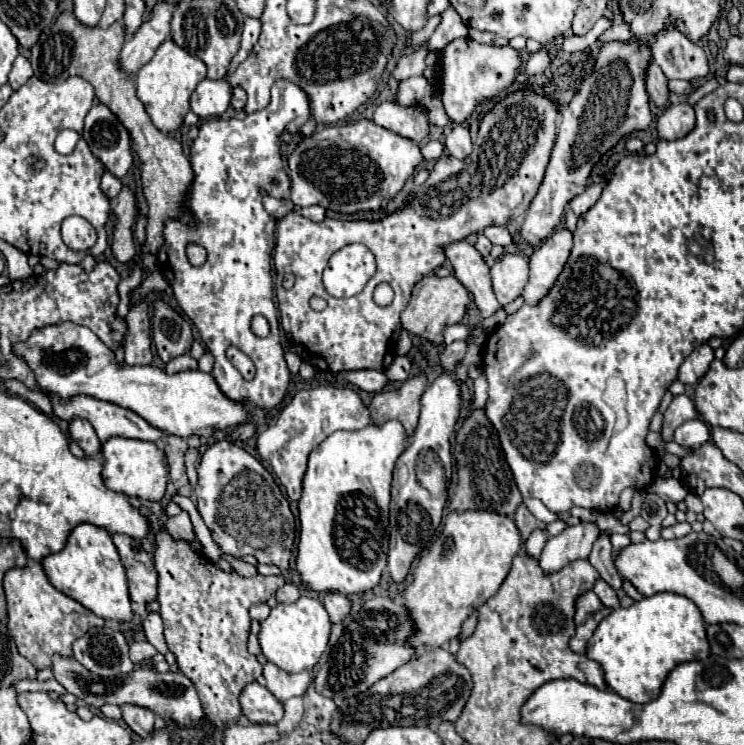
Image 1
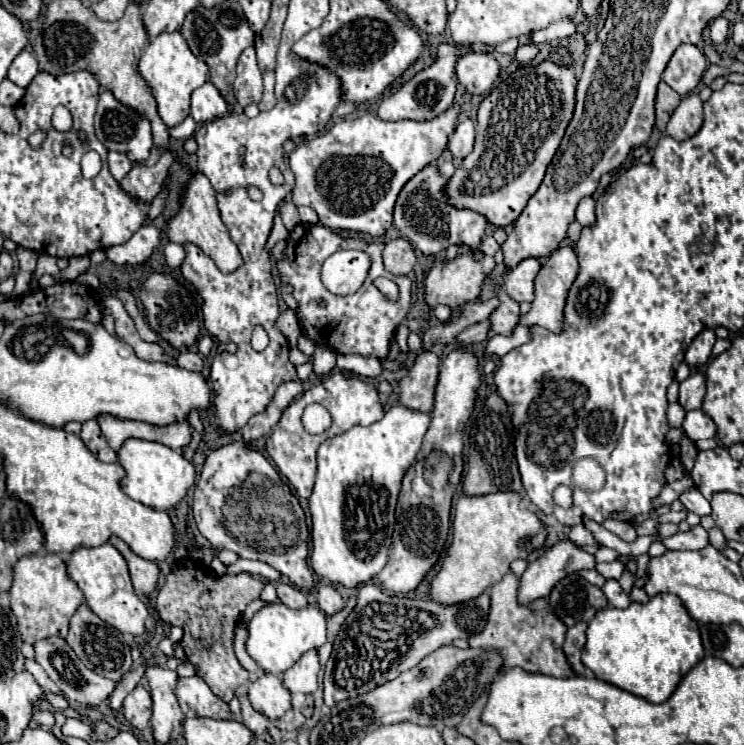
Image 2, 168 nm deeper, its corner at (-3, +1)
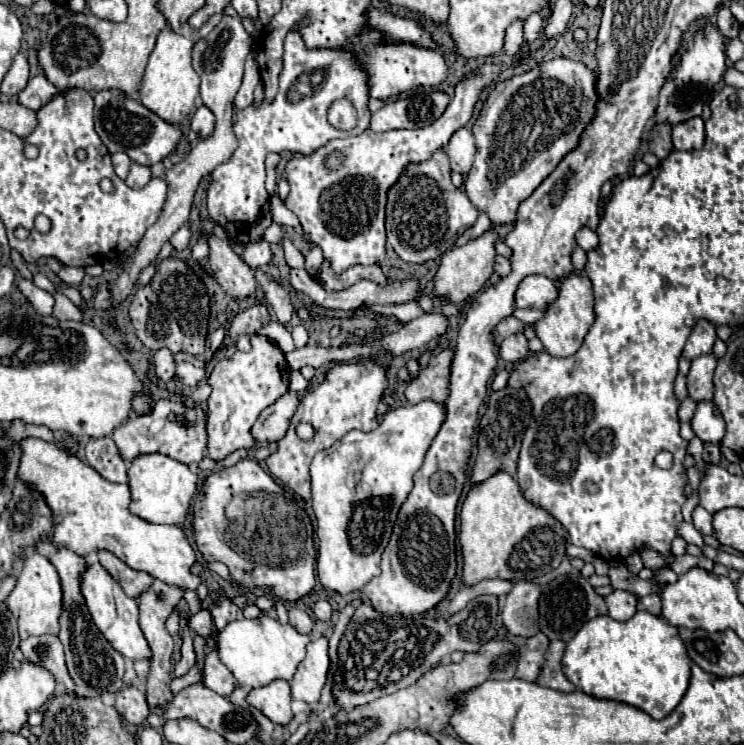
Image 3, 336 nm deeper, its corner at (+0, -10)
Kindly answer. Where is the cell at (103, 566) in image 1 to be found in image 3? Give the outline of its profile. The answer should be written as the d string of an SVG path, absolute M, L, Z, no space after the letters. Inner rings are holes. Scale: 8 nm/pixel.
M92 562L86 566L86 570L80 574L80 590L86 600L86 606L92 614L94 624L98 630L106 636L106 640L126 658L130 660L142 660L150 658L148 642L140 630L138 624L138 604L136 600L128 598L122 590L122 586L108 574L108 570L100 562Z

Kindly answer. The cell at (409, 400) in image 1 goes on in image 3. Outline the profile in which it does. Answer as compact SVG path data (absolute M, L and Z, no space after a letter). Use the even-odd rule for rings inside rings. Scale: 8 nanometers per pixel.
M446 348L434 354L426 368L420 368L418 376L406 386L406 400L418 404L422 400L434 400L442 404L448 396L448 374L450 374L452 350Z

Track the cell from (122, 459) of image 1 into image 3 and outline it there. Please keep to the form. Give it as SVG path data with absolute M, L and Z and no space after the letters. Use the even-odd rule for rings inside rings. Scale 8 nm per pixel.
M162 454L136 456L128 468L128 484L132 492L130 512L154 524L182 524L190 510L190 500L198 488L196 474L182 462Z

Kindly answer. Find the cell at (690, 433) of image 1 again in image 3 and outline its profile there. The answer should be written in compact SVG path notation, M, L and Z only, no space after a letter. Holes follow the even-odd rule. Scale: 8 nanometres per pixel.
M712 402L698 404L694 418L692 418L692 430L704 444L720 444L722 436L726 434L726 424L720 416L720 412L714 408Z

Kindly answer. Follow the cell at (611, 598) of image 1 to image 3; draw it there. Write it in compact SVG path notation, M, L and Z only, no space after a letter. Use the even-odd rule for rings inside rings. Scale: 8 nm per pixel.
M614 590L610 596L604 598L608 612L614 620L618 622L626 622L634 616L636 612L636 596L630 592L622 592L622 590Z

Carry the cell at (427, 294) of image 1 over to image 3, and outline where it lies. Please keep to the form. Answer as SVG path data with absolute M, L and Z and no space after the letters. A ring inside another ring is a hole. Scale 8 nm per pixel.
M488 230L482 236L478 236L476 240L468 242L466 246L452 248L452 250L444 252L442 262L434 276L434 294L440 296L442 300L452 302L452 304L462 304L468 298L472 298L494 272L494 268L492 268L492 262L496 256L494 242L496 242L496 234L492 230Z

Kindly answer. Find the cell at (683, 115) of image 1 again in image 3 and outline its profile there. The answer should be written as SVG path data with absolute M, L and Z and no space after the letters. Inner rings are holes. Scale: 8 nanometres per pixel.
M694 116L682 124L672 126L672 144L676 150L694 150L704 144L704 120Z

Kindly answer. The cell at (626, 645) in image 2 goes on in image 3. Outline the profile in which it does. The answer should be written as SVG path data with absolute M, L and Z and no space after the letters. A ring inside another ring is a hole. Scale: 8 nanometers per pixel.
M636 612L626 622L616 622L610 616L588 620L568 642L562 666L578 690L636 706L656 720L678 706L690 682L690 658L678 628L648 612Z

